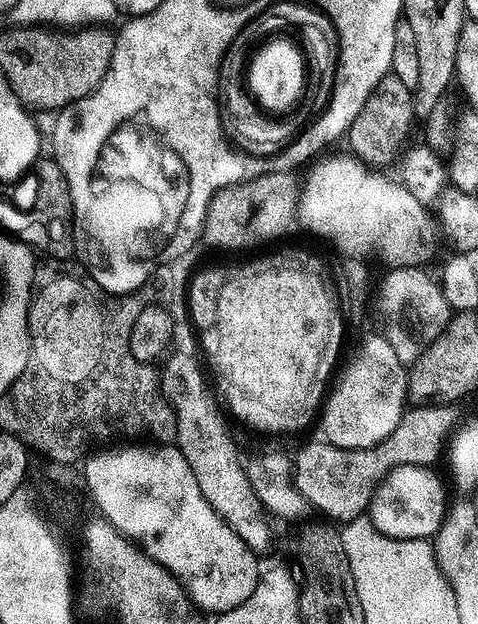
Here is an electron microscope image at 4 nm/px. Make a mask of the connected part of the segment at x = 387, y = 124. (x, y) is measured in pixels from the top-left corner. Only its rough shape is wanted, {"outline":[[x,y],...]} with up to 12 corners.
{"outline":[[392,73],[347,130],[350,152],[377,169],[416,122],[415,96]]}

